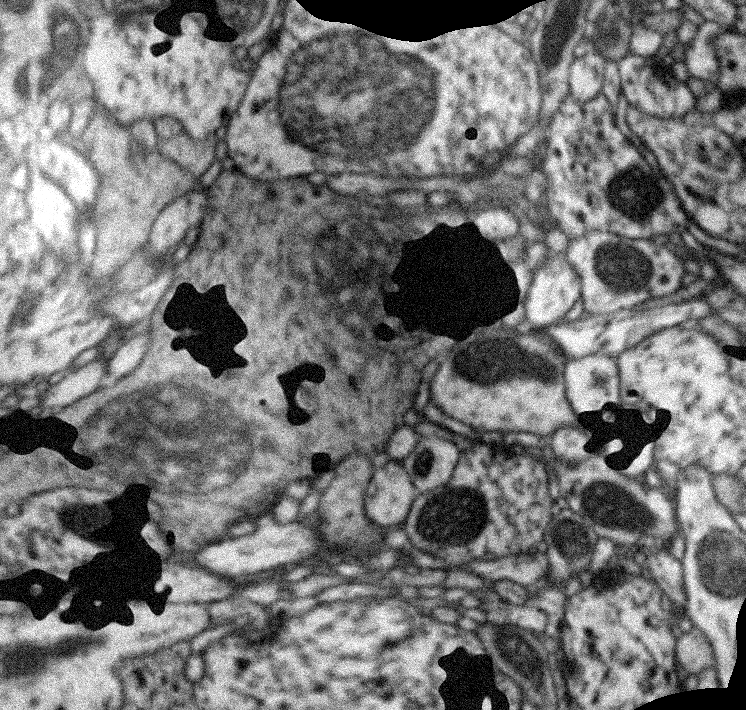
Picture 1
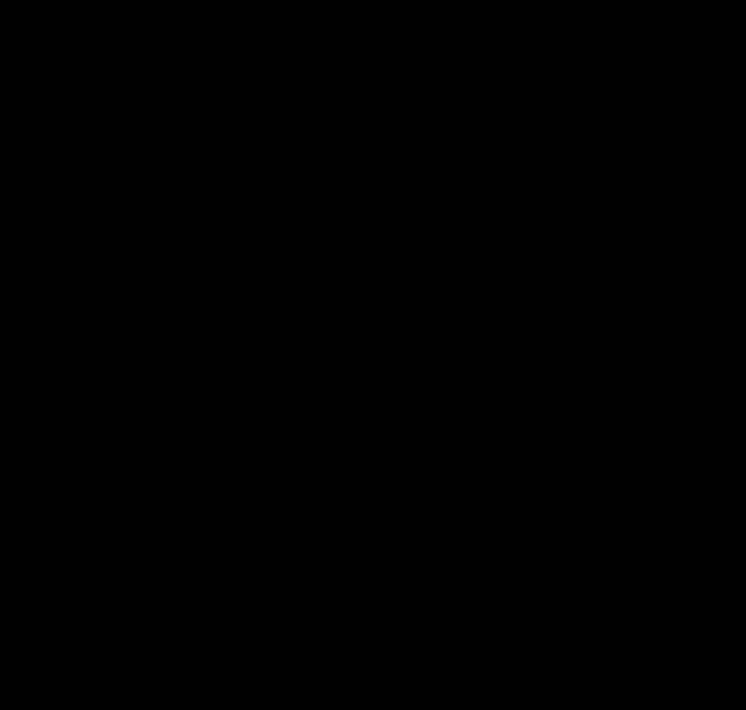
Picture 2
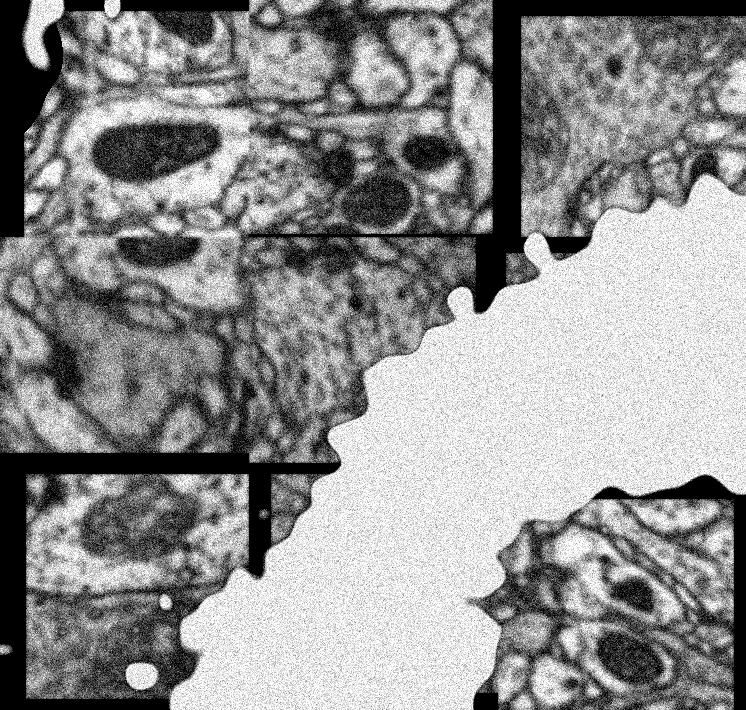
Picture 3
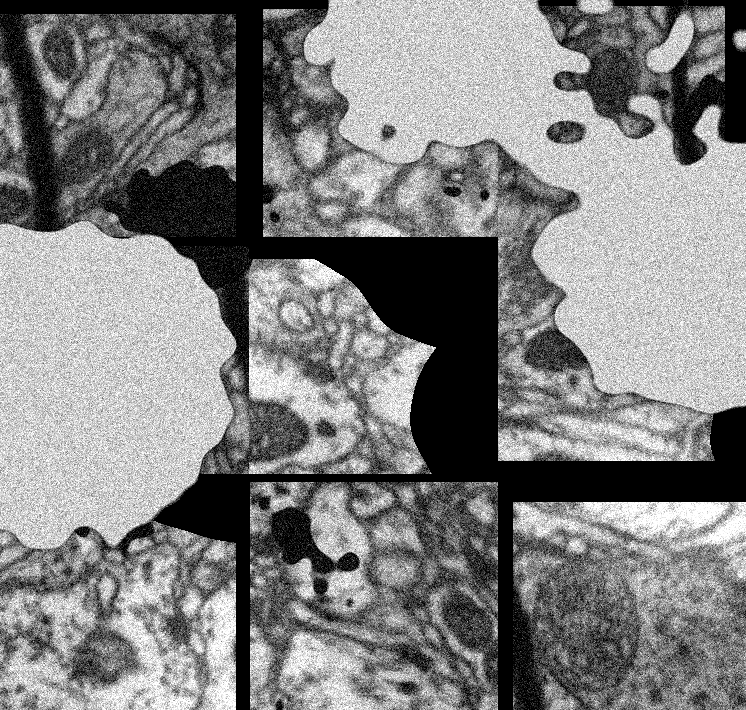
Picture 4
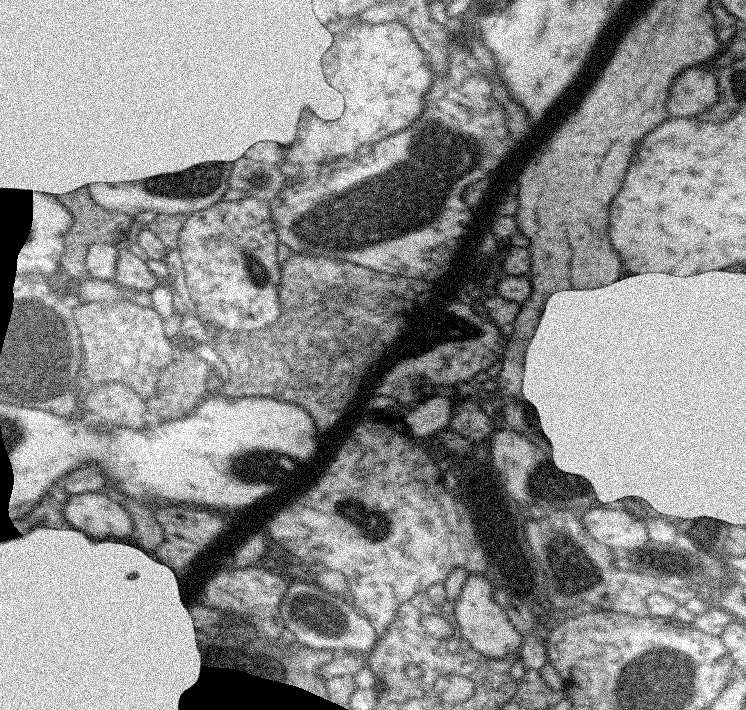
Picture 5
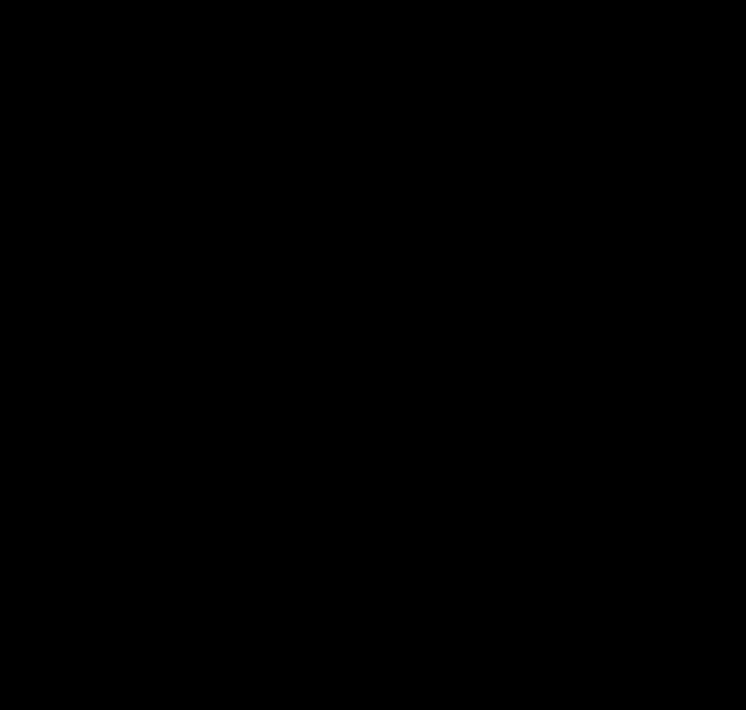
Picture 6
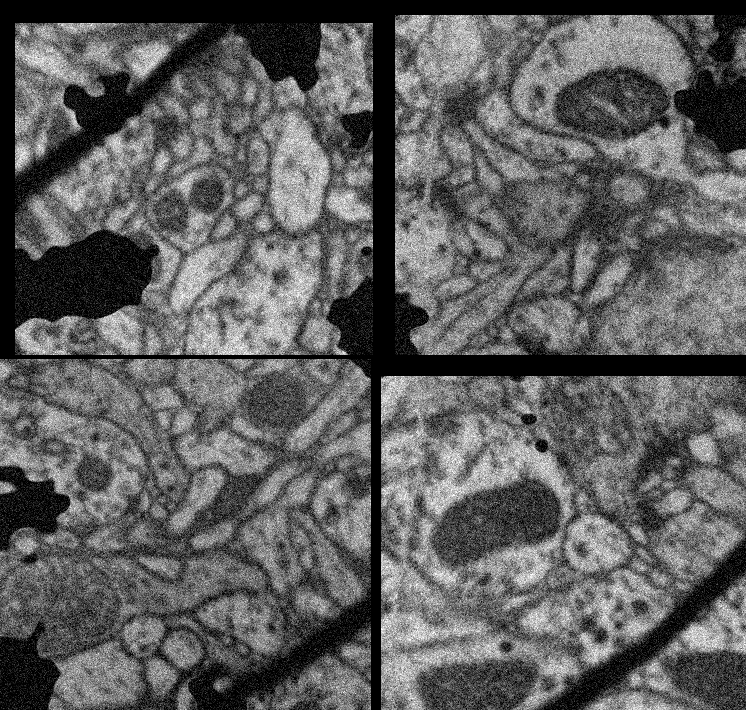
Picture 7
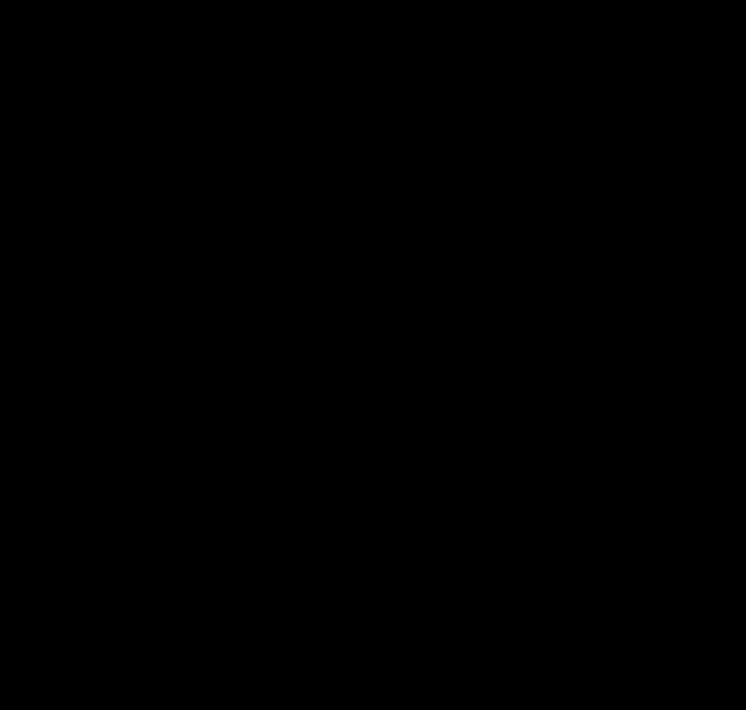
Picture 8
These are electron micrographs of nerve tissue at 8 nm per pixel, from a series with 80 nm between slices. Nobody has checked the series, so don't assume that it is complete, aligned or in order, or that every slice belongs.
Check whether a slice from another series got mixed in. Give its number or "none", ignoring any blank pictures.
5

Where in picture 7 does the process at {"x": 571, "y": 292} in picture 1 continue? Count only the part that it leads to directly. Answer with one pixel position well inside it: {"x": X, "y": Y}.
{"x": 185, "y": 649}

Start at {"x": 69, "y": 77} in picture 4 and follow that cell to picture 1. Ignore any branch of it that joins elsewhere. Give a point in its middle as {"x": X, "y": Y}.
{"x": 433, "y": 464}

